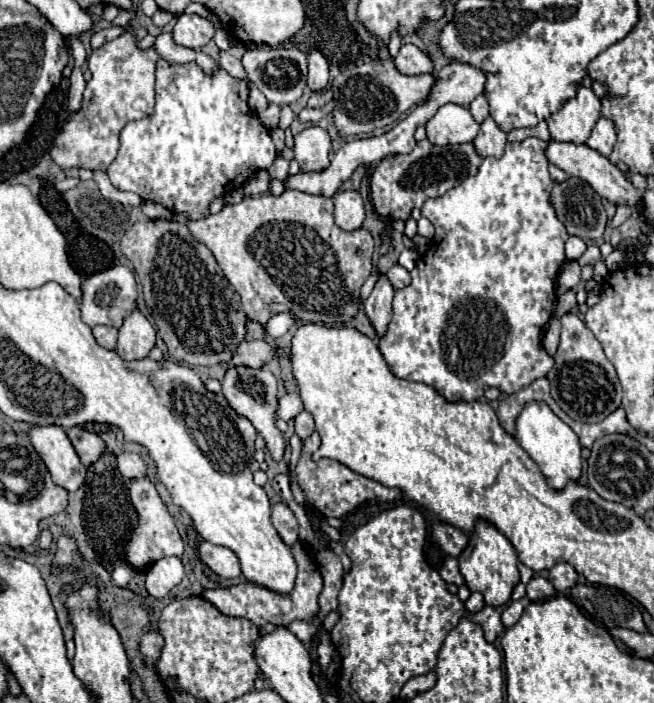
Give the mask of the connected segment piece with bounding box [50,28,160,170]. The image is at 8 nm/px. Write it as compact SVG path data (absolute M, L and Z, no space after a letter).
M132 28L94 50L88 58L92 80L86 84L82 108L70 116L62 132L54 138L50 156L62 168L106 170L116 158L120 130L134 120L152 114L154 108L154 68L160 60L156 50L140 50Z

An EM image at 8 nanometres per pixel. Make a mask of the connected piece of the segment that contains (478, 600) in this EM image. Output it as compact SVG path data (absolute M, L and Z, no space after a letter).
M474 592L474 594L470 594L470 598L466 600L466 612L468 614L476 614L476 612L480 612L482 608L484 608L484 598L482 598L482 594L478 594L478 592Z

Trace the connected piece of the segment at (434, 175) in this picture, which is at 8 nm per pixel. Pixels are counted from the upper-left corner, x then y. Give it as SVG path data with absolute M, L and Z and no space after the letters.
M428 140L416 144L410 154L396 154L384 158L370 176L370 194L374 210L382 218L408 220L412 208L422 208L426 198L442 196L456 184L474 176L482 164L482 156L476 152L472 142L454 146L432 146Z

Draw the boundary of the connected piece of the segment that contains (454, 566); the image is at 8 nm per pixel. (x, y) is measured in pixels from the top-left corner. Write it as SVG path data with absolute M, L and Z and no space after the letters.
M446 558L444 566L440 568L440 576L448 584L456 584L456 586L464 584L464 578L462 578L462 574L458 570L458 560L456 558Z

